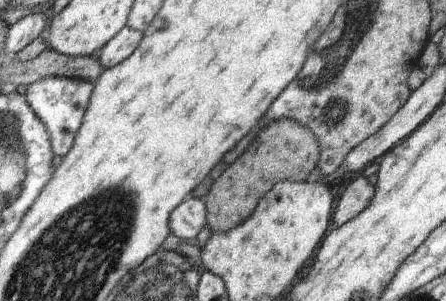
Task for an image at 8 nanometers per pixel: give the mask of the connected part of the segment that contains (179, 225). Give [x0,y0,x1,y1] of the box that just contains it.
[169,197,206,243]

